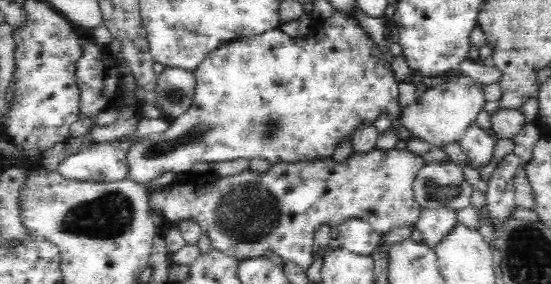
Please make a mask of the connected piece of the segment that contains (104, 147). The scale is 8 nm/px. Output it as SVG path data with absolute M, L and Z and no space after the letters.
M102 142L93 144L89 149L84 149L78 156L66 157L58 166L58 171L64 178L78 179L79 181L118 182L130 179L130 157L128 152L117 143Z

